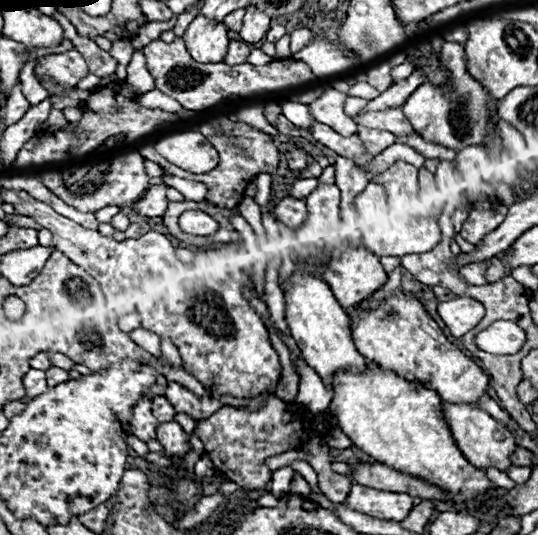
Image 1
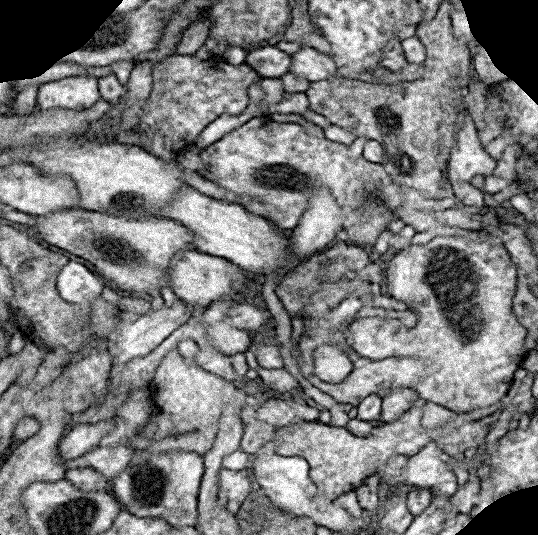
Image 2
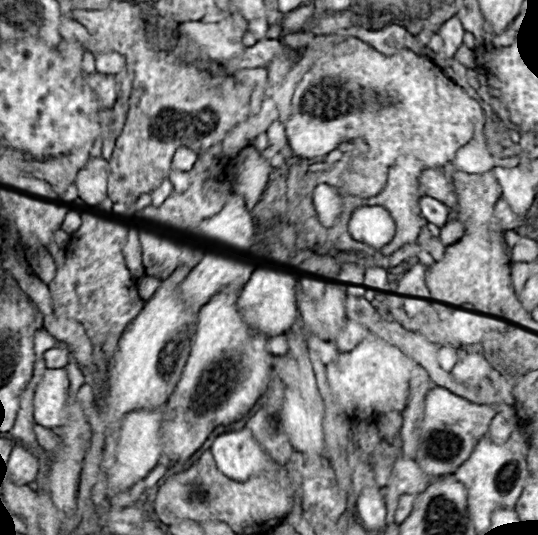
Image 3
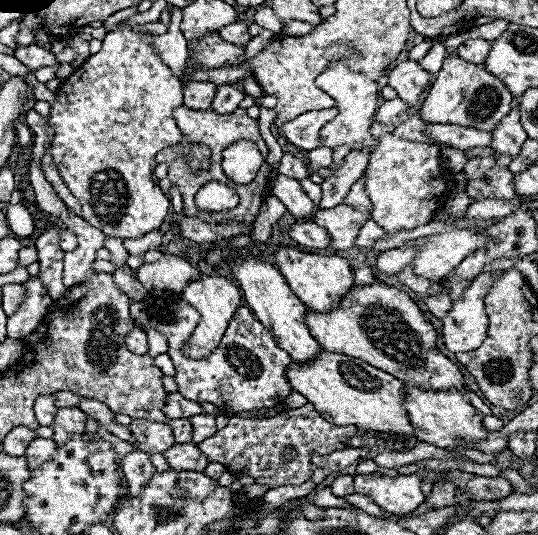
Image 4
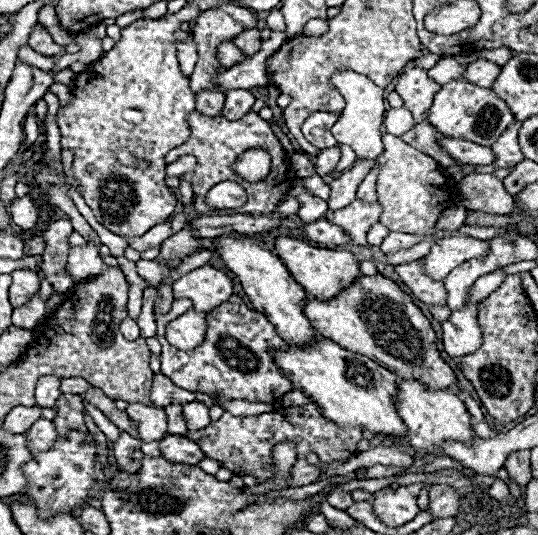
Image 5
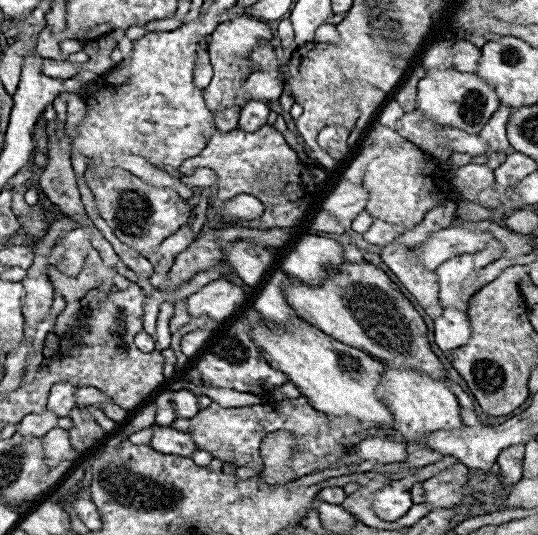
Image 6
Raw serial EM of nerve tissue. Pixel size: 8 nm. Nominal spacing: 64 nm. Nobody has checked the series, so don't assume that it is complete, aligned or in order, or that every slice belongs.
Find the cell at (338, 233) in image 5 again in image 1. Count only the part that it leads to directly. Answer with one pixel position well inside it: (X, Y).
(291, 212)

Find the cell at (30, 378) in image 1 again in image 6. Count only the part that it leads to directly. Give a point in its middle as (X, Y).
(62, 398)

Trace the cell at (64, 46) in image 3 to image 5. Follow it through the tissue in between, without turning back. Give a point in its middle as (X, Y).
(43, 435)

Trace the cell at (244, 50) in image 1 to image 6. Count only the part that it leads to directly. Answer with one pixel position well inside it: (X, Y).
(266, 60)

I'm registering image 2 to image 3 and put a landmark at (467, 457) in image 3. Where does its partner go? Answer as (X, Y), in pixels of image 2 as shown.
(139, 517)

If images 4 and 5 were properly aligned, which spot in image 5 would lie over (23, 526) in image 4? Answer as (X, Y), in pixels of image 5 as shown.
(14, 506)

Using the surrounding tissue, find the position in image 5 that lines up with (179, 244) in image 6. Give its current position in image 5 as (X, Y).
(165, 233)

